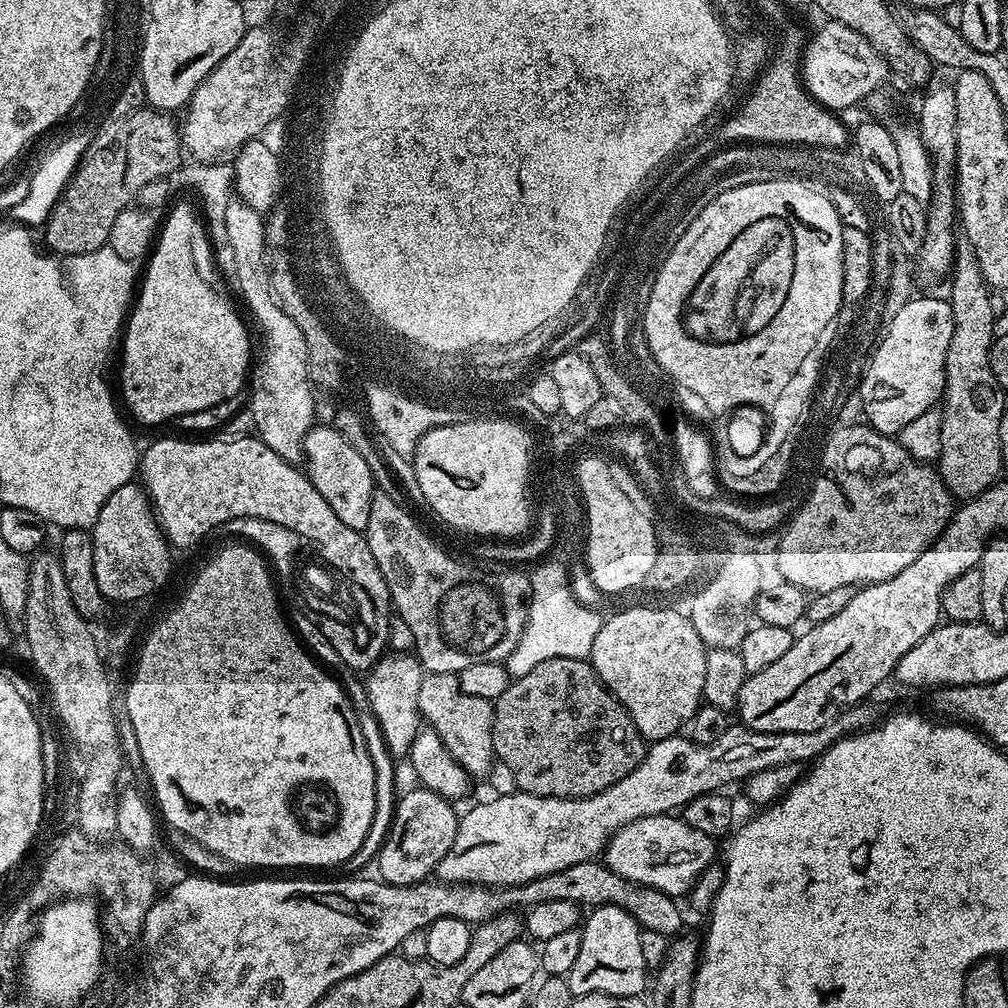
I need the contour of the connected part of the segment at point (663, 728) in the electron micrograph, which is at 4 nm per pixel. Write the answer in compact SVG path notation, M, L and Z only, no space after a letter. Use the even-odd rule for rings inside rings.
M626 608L623 610L616 610L616 613L614 613L609 620L607 617L607 619L601 623L600 629L598 630L598 638L594 638L590 663L593 670L600 675L600 681L602 681L622 702L622 706L630 714L630 718L634 724L638 726L640 733L644 735L645 741L655 742L664 740L668 736L677 735L677 733L683 729L680 727L682 727L683 724L687 725L692 717L696 715L696 711L700 708L704 700L703 684L706 682L708 651L709 649L699 636L698 630L695 629L685 613L675 612L668 608Z

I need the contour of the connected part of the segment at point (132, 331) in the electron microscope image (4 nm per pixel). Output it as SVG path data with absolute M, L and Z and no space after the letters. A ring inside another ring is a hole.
M181 210L178 218L167 218L165 228L163 225L159 229L154 251L147 261L148 273L145 276L143 273L134 307L122 332L124 361L120 364L120 392L129 410L144 424L164 424L191 412L218 406L218 402L226 402L226 398L240 396L244 379L245 384L249 379L248 332L240 328L241 313L229 314L228 308L222 307L220 300L212 296L194 247L198 236L196 222L196 216Z

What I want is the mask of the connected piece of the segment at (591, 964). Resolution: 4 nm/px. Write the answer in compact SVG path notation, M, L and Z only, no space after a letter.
M601 904L593 907L589 912L592 913L589 916L587 913L582 924L582 947L578 953L578 959L566 977L573 997L589 996L595 992L611 996L640 996L643 988L647 989L650 984L650 969L646 966L645 959L642 958L640 923L626 909L613 904Z

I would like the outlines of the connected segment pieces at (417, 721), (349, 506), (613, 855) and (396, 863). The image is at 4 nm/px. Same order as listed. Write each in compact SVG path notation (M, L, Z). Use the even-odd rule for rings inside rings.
M388 654L376 661L372 677L366 680L370 710L378 718L384 741L393 757L407 757L414 738L420 733L422 717L418 706L418 686L425 673L420 661L412 654Z
M317 423L306 434L302 460L305 465L308 463L306 475L312 481L314 490L318 490L318 494L330 502L330 510L334 510L334 514L338 514L346 526L363 533L370 522L370 502L374 491L372 471L370 466L366 466L366 458L362 458L362 454L358 454L358 450L354 450L354 446L350 446L350 442L338 434L338 430Z
M679 815L644 816L624 824L612 833L603 853L603 863L614 874L622 874L630 882L654 886L667 896L683 897L692 887L692 883L717 859L717 841L702 830L694 830Z
M416 786L401 800L399 797L394 804L392 827L384 837L380 854L374 861L375 867L380 867L379 879L386 884L421 883L420 860L439 861L452 849L456 831L460 828L460 816L452 808L455 808L453 801L423 786Z

